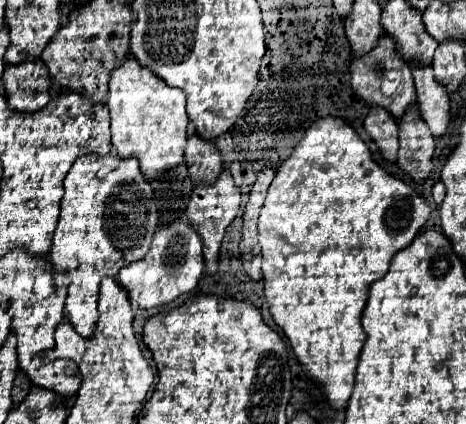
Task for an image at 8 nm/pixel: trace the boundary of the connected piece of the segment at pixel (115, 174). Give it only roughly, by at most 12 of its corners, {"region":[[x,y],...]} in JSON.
{"region":[[82,155],[64,179],[50,261],[90,337],[104,275],[158,227],[138,159]]}

